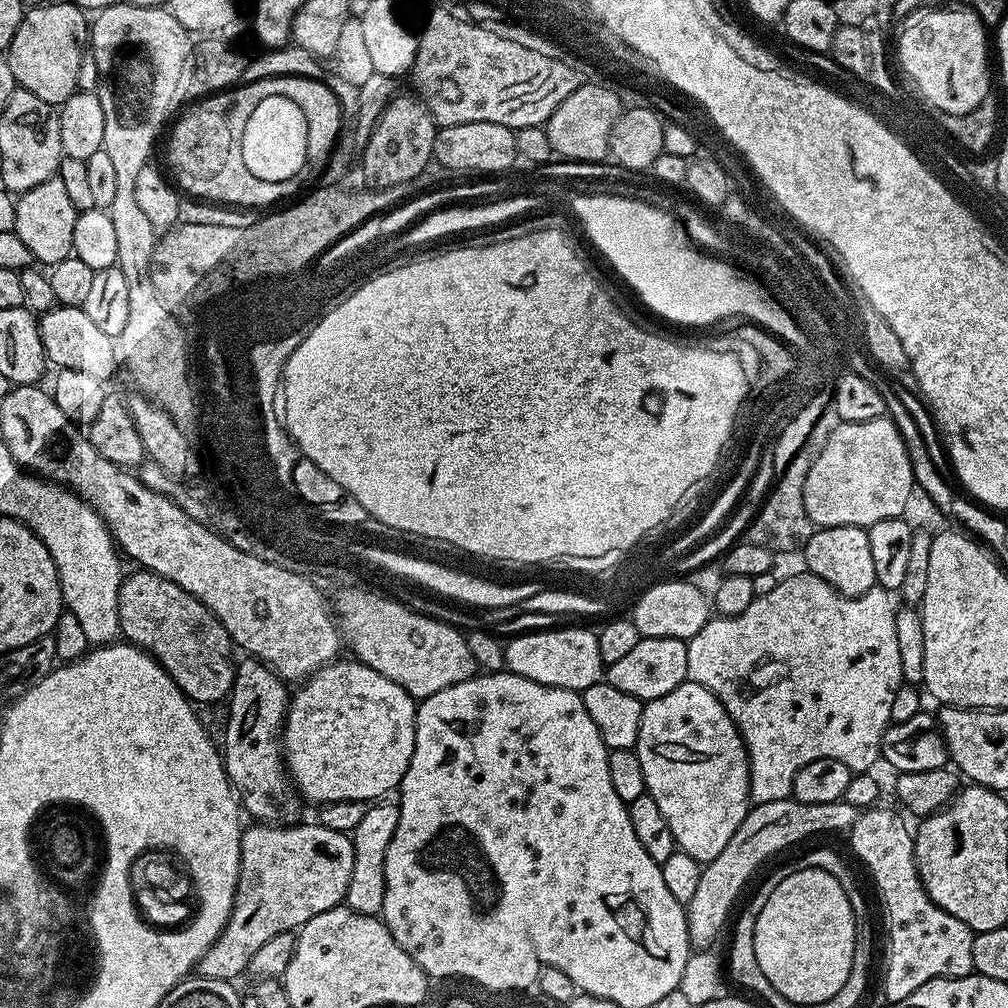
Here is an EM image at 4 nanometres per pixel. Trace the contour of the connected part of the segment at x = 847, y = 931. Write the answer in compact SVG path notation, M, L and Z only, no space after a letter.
M797 867L795 871L796 872L793 872L793 870L789 871L787 876L778 883L773 894L767 899L766 906L762 907L762 912L757 916L757 924L754 926L754 958L758 958L758 966L762 970L762 974L766 974L770 986L774 986L774 990L778 990L778 994L782 994L787 1000L794 1002L797 1006L804 1006L804 1004L819 1006L822 1002L826 1002L826 998L834 998L834 994L838 994L838 990L842 990L846 978L852 972L855 918L851 910L850 902L847 901L846 891L844 891L834 877L820 868Z

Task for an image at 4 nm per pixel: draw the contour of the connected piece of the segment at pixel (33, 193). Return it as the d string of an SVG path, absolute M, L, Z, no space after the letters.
M54 175L46 182L34 186L34 190L19 193L16 201L15 234L18 238L22 238L26 250L30 250L33 261L51 266L73 255L74 222L77 215L74 202L70 202L70 197L66 195L66 189L62 186L59 175Z

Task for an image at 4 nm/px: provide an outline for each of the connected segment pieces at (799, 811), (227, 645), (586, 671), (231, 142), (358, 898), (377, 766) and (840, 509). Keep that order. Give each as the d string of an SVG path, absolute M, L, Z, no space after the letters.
M789 798L749 807L742 826L734 830L734 838L730 838L726 850L722 850L718 858L703 865L698 878L698 891L686 905L691 947L696 950L708 950L713 947L716 935L723 930L724 923L728 920L732 903L739 898L744 883L755 874L756 867L763 860L768 860L775 852L780 852L799 840L808 840L819 832L847 833L857 815L858 810L843 799L834 802L798 802L795 798Z
M135 570L123 577L118 590L118 618L120 636L129 644L135 644L144 652L149 652L161 666L174 678L174 682L188 699L197 705L216 704L227 701L236 677L237 661L232 660L234 645L232 637L224 631L220 620L198 598L194 598L182 586L162 578L156 572Z
M556 628L553 632L528 632L504 644L507 671L539 684L565 688L581 694L590 686L601 683L606 676L598 635L588 628Z
M288 75L288 84L280 84L280 76L254 81L253 84L240 82L235 86L213 92L203 99L189 103L175 117L174 123L171 125L171 128L173 127L172 133L170 133L171 128L167 133L167 136L169 135L168 164L172 167L173 176L171 179L178 185L179 191L189 197L211 200L217 204L229 204L231 200L264 200L264 196L277 196L280 202L287 201L288 197L285 196L284 192L288 194L288 188L284 188L282 182L252 184L254 173L248 169L242 158L242 134L248 121L248 115L252 113L254 106L258 106L258 102L262 102L262 98L279 96L282 92L292 92L292 75Z
M376 802L368 807L362 822L351 832L352 845L354 846L354 874L350 874L350 886L344 895L347 907L353 908L358 914L367 916L380 916L384 911L384 899L386 898L386 850L390 850L390 838L394 838L394 830L398 830L398 818L400 817L399 803L384 804L388 802Z
M347 658L337 659L335 662L326 665L325 668L318 669L312 673L307 680L299 685L300 688L295 689L294 695L291 697L288 705L288 714L284 722L284 735L282 737L282 747L284 750L284 762L288 769L289 777L301 797L305 801L313 800L316 806L333 804L334 802L344 802L346 800L363 800L365 802L376 802L384 796L388 791L399 789L400 779L406 774L406 770L410 766L410 758L414 754L414 734L416 733L416 705L417 701L412 699L410 693L402 690L402 686L398 686L394 682L390 682L390 678L386 678L382 674L378 674L378 670L374 670L370 666L357 662L355 659Z
M885 415L870 422L840 422L806 474L806 514L816 528L858 526L867 530L874 522L903 517L912 492L910 458L894 421Z

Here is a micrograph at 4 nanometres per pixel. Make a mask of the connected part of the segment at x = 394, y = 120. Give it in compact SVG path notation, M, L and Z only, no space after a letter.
M400 96L388 101L379 122L372 127L367 144L363 145L365 185L373 189L408 186L424 172L424 167L434 160L438 125L432 111L423 100L412 96Z

